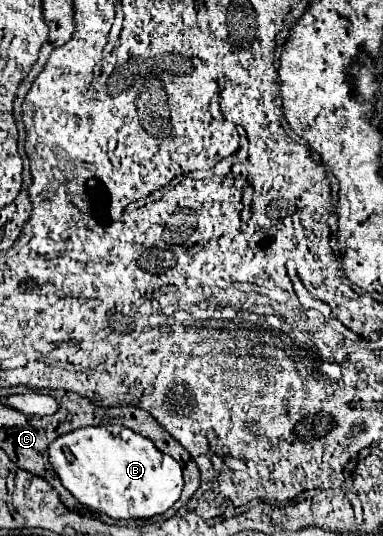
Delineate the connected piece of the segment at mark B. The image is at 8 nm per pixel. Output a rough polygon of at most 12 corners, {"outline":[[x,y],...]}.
{"outline":[[125,426],[49,444],[77,502],[117,520],[169,510],[181,466]]}

